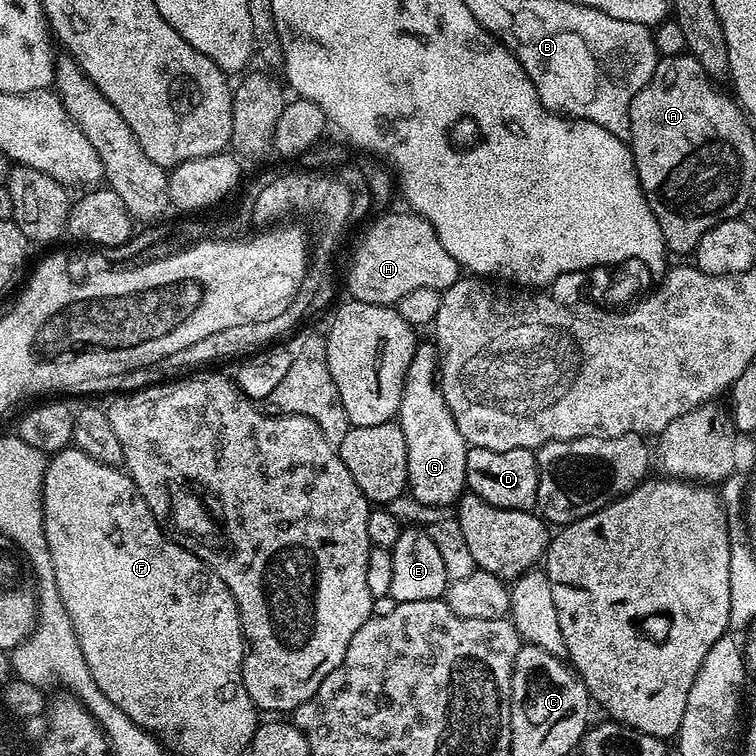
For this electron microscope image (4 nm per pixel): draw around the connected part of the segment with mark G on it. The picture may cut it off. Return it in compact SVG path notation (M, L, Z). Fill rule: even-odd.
M417 343L416 353L406 370L402 402L398 413L398 423L406 438L406 462L408 463L407 491L420 504L433 504L440 508L443 504L455 505L466 488L466 454L469 445L458 430L452 412L446 406L446 398L440 389L438 379L438 353L431 343Z

